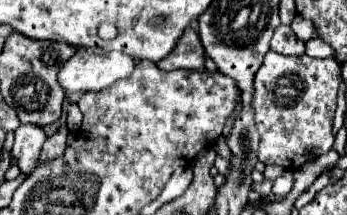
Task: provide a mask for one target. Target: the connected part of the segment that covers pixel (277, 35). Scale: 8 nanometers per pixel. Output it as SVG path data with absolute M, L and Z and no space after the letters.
M278 26L272 36L272 50L284 56L302 56L306 52L306 44L296 38L290 26Z

